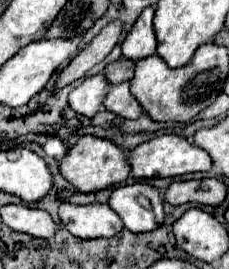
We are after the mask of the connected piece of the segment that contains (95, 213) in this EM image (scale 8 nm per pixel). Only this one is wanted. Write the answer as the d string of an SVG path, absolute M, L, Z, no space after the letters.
M62 202L58 208L62 224L78 238L112 238L124 226L120 216L108 204L84 204L76 206Z

